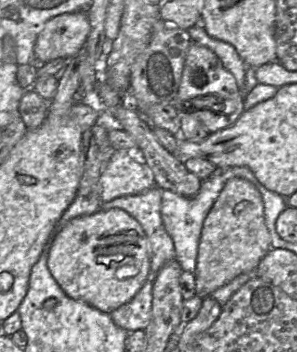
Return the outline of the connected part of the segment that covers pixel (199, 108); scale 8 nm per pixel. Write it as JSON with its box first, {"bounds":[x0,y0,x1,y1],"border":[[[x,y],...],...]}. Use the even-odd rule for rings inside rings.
{"bounds":[174,42,244,134],"border":[[[191,42],[186,53],[180,85],[174,102],[179,112],[187,112],[198,119],[209,134],[231,126],[244,111],[243,97],[234,76],[224,68],[218,56],[209,48]]]}

